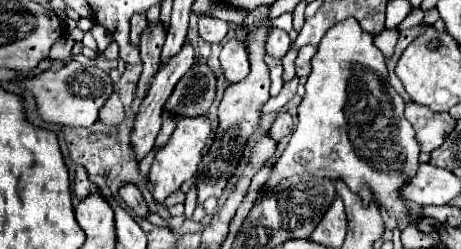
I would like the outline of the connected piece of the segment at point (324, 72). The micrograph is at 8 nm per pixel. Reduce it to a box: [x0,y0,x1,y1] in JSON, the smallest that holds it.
[266,19,438,233]

